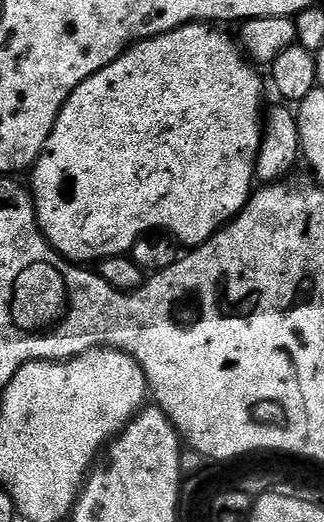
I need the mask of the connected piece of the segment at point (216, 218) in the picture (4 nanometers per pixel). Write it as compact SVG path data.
M186 23L184 27L178 27L164 35L140 39L127 48L124 55L117 57L117 61L77 85L75 92L65 101L53 125L53 133L49 133L47 150L40 155L29 172L29 190L31 198L35 200L35 216L39 218L39 227L47 242L57 254L76 265L95 265L100 259L114 255L126 256L140 235L158 231L170 235L184 248L194 249L208 243L242 213L244 205L253 194L251 183L256 182L255 163L259 160L261 116L265 111L263 83L255 72L258 70L245 58L238 42L232 36L230 39L223 31L226 30L216 29L205 23Z

